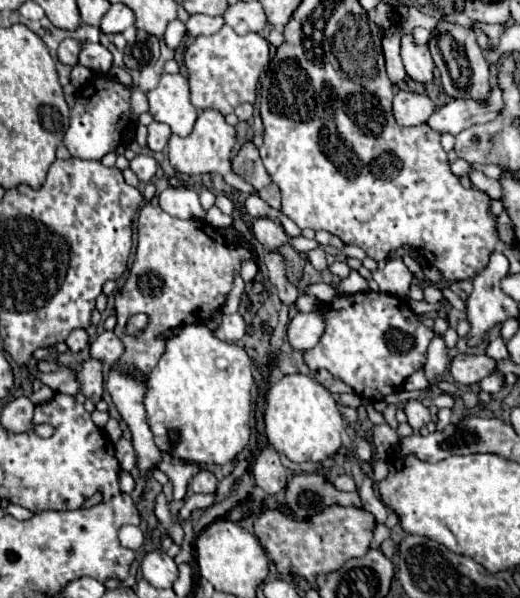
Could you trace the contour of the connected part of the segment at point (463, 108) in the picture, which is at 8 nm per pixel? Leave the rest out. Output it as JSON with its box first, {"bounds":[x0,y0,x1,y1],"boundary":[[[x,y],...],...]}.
{"bounds":[427,87,503,135],"boundary":[[[493,87],[493,107],[489,107],[489,111],[485,111],[485,107],[477,107],[477,103],[461,103],[461,99],[453,99],[435,111],[427,119],[427,125],[441,135],[443,133],[457,135],[471,125],[493,121],[501,107],[503,107],[501,91]]]}

